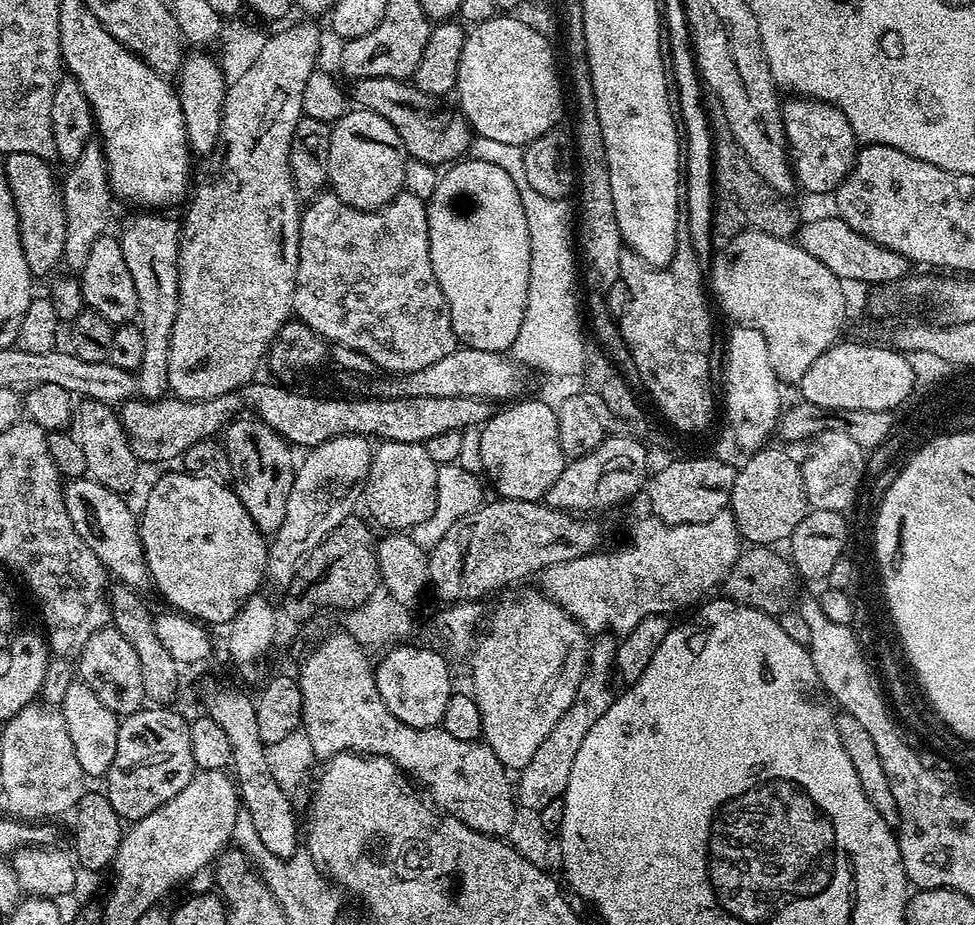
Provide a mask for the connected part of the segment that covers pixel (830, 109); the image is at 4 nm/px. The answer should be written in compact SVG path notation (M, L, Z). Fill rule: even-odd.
M799 94L788 99L783 101L780 113L795 183L808 192L831 193L856 165L858 141L854 130L850 122L846 122L846 114L825 100L814 100Z

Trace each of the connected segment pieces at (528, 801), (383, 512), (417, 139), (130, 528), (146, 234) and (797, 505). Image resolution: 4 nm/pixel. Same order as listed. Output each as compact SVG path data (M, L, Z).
M608 634L597 635L593 640L596 641L588 652L588 668L586 664L570 706L562 714L562 718L558 718L554 730L546 734L546 740L538 746L538 750L534 750L534 756L530 758L528 765L519 769L514 792L521 809L538 810L546 806L546 802L554 802L563 797L570 782L570 766L574 766L574 754L578 754L578 750L582 748L582 738L590 734L590 726L600 723L602 714L614 699L613 693L608 693L608 683L612 680L612 672L614 676L617 641Z
M385 440L375 445L363 486L367 515L373 521L376 519L384 530L411 530L434 514L438 502L438 466L423 444Z
M375 76L362 78L351 86L351 103L357 109L386 118L386 122L390 122L390 126L398 130L398 138L402 138L404 148L411 159L421 160L433 166L448 166L459 161L467 153L470 143L468 121L455 111L444 113L436 108L428 108L434 104L433 97L420 92L411 83L389 76Z
M84 476L69 481L63 489L66 510L78 536L94 551L109 575L135 590L147 585L150 577L144 547L141 546L139 523L136 514L121 499L123 497L117 491Z
M140 214L132 216L124 224L124 229L118 232L122 246L122 258L126 258L126 266L130 270L130 278L134 278L134 290L138 294L138 327L144 339L144 361L138 369L138 388L145 397L160 398L168 392L168 339L174 326L174 318L178 314L178 258L180 257L180 242L182 228L170 220L166 214Z
M765 446L757 448L755 452L747 457L744 465L739 465L736 473L736 480L732 484L730 493L730 511L736 519L736 525L741 537L752 546L774 546L775 543L787 541L791 536L794 526L802 520L804 515L810 511L807 500L807 491L804 489L803 474L799 464L796 462L793 453L780 448Z

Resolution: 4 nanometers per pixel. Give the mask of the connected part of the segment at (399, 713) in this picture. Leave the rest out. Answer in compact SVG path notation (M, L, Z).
M396 648L384 661L374 668L378 694L382 694L382 702L402 722L406 722L415 728L434 728L444 719L444 707L446 702L452 697L454 685L452 676L448 673L448 664L436 652L431 652L428 648Z

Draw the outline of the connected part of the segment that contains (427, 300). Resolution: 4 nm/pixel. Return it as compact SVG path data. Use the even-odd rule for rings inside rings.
M331 190L317 195L313 200L316 201L309 208L307 205L303 209L300 221L300 253L296 267L296 285L292 295L293 313L297 317L300 315L299 319L319 337L330 342L333 340L333 345L358 350L367 360L371 360L377 369L385 368L388 372L401 372L401 374L418 372L455 351L458 348L458 341L452 324L448 321L448 308L444 304L444 295L440 293L440 287L436 284L428 257L428 206L426 200L407 190L401 191L399 196L375 210L351 208L350 205L343 204L336 197L336 193Z

